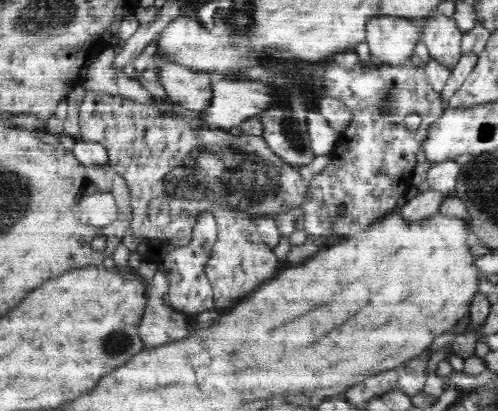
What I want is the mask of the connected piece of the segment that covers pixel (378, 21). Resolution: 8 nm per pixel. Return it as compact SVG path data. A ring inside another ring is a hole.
M396 16L370 17L366 31L365 41L372 59L391 66L409 64L422 36L422 27L414 26L411 19Z

